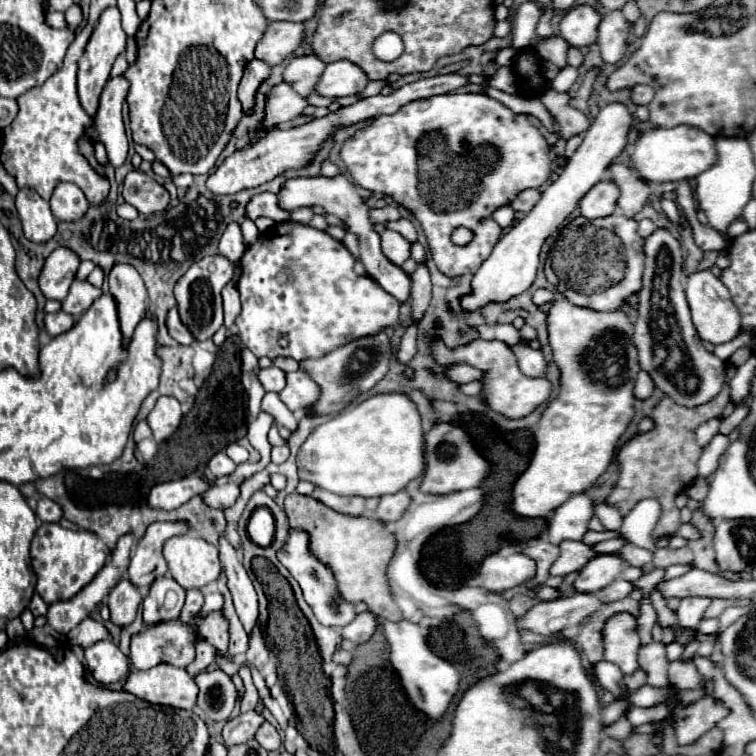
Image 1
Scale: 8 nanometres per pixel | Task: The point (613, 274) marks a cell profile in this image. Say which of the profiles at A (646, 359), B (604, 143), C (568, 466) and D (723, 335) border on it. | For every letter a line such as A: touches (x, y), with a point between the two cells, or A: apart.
A: touches (643, 268)
B: touches (561, 227)
C: touches (585, 306)
D: apart

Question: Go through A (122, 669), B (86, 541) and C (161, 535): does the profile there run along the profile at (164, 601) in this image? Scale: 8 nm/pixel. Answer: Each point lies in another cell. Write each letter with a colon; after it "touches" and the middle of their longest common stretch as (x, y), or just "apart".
A: apart
B: apart
C: touches (152, 582)

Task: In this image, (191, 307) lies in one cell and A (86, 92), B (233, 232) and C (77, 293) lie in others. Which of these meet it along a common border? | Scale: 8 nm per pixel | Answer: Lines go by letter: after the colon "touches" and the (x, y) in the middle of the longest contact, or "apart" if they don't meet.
A: apart
B: touches (225, 258)
C: apart

